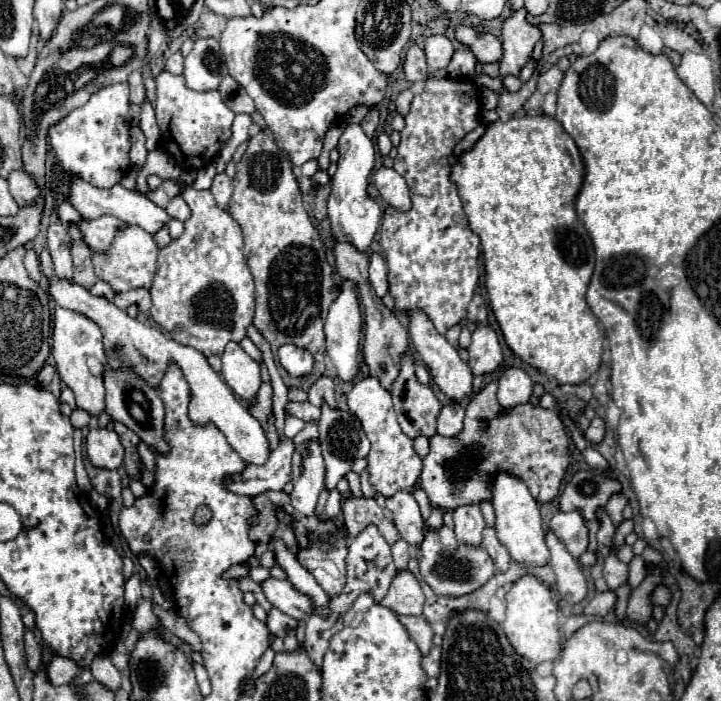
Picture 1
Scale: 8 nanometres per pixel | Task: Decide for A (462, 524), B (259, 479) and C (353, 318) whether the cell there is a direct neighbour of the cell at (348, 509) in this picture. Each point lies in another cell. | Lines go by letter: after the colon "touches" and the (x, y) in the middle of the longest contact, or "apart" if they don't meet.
A: apart
B: apart
C: apart

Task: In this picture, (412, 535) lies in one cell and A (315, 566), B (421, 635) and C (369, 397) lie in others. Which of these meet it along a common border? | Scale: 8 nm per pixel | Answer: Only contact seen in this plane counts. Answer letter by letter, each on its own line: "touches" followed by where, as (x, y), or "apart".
A: apart
B: apart
C: touches (399, 490)

